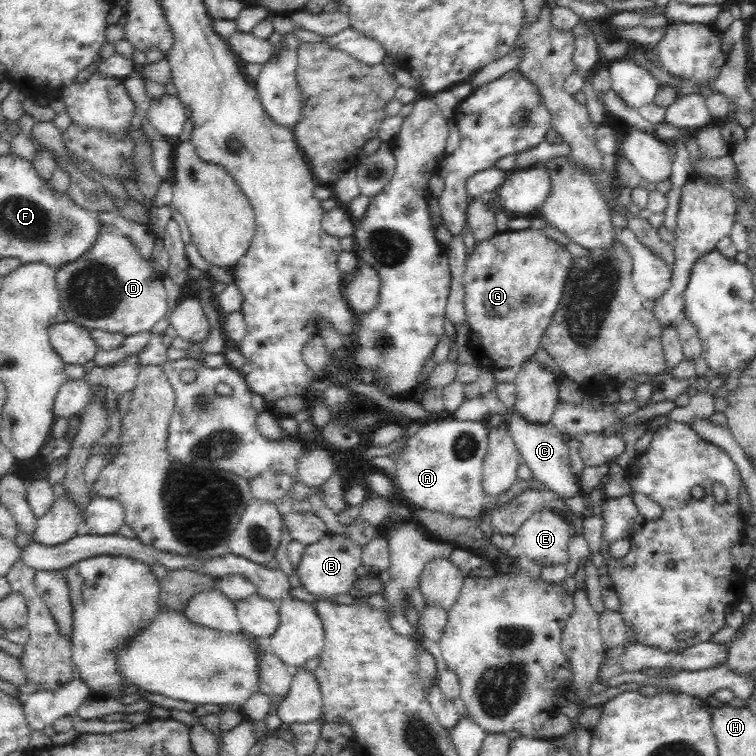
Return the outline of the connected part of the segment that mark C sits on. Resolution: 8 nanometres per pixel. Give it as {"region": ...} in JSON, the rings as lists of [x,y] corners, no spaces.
{"region":[[[511,410],[507,426],[513,435],[517,452],[520,454],[522,462],[526,463],[531,472],[529,482],[539,482],[546,490],[555,495],[560,500],[568,500],[574,496],[580,496],[580,483],[578,474],[572,473],[570,469],[569,448],[567,441],[557,428],[550,425],[530,425]]]}

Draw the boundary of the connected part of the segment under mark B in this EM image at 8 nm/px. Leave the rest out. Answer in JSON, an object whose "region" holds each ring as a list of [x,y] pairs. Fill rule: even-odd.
{"region":[[[327,534],[324,539],[305,545],[302,556],[295,568],[300,586],[317,596],[320,601],[327,601],[332,605],[332,600],[341,594],[349,594],[354,582],[360,576],[356,570],[362,566],[362,547],[345,534]]]}

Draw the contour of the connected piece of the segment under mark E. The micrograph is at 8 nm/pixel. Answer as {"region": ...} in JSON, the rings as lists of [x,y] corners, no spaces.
{"region":[[[552,511],[537,513],[513,534],[513,552],[526,555],[541,567],[565,566],[568,562],[569,526]]]}

